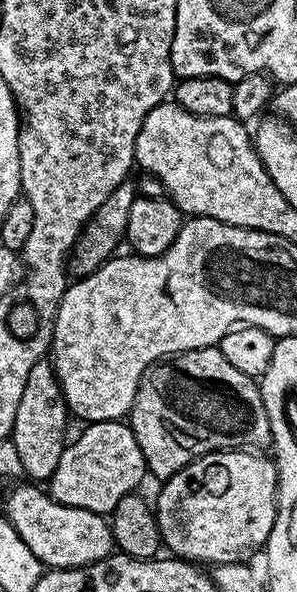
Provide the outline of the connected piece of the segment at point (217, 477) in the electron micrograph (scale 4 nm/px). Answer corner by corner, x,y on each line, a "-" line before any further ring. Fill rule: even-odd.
216,450
187,464
170,478
164,479
155,501
155,513
161,541
170,555
194,564
245,562
264,547
277,515
277,463
261,452

